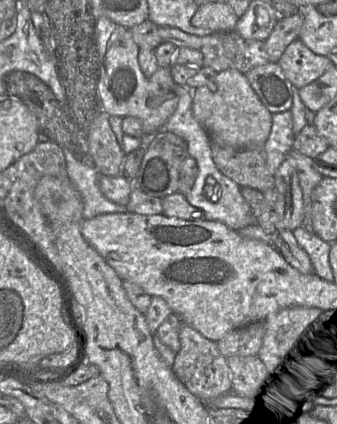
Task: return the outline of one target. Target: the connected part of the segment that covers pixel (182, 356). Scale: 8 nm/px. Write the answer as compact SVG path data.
M182 323L179 331L180 350L171 369L186 389L202 401L211 401L232 391L227 359L219 351L217 342L209 340L189 325Z

